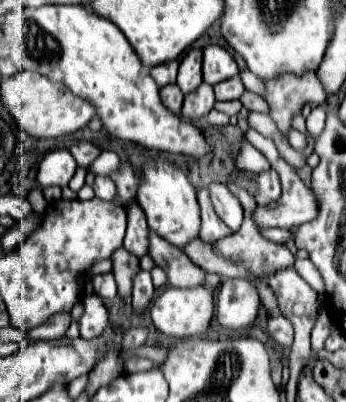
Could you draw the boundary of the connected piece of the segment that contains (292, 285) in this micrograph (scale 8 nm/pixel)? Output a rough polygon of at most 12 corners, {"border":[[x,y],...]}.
{"border":[[294,268],[266,276],[294,326],[290,380],[310,360],[318,294]]}

